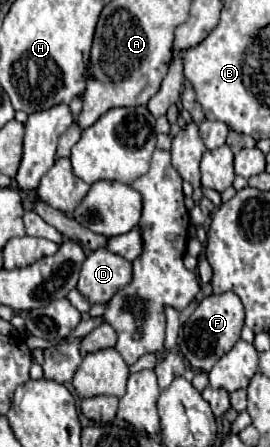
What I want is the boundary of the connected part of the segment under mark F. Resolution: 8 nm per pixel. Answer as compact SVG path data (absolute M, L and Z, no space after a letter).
M235 293L205 297L183 327L183 341L181 341L183 357L189 361L193 369L207 373L241 339L243 321L245 321L243 303L239 301L239 297L235 297Z

